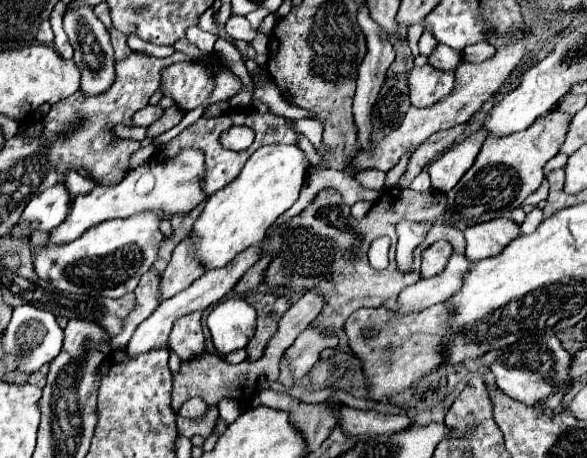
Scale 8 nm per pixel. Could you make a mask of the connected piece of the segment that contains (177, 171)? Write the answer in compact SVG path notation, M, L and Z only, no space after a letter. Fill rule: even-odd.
M184 149L176 159L148 159L140 167L132 169L126 173L126 177L112 187L102 187L96 185L92 191L84 195L76 195L72 199L72 207L68 217L54 227L54 231L48 233L48 241L44 245L32 245L28 241L28 247L34 255L38 249L48 249L48 247L58 247L62 243L72 243L78 239L88 227L94 227L102 221L110 221L116 217L130 217L140 211L164 211L168 215L176 213L186 213L192 211L206 195L200 191L200 181L204 175L204 155L198 149Z

